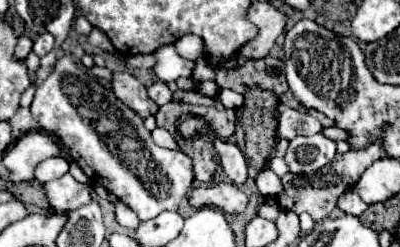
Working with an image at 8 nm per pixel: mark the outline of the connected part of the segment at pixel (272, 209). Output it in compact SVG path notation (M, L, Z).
M266 198L266 202L258 208L258 216L260 218L266 218L266 220L270 220L270 222L274 222L276 218L278 218L278 214L280 214L280 208L278 208L278 202L274 200L274 198Z

